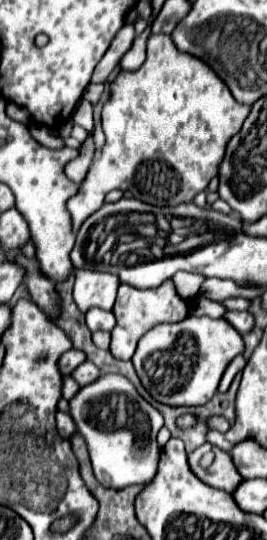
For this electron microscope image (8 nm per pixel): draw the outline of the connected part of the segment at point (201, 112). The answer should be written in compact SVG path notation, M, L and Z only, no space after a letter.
M153 34L147 40L147 60L135 72L121 70L111 82L111 98L103 106L101 126L105 132L105 146L101 156L97 156L79 184L77 194L67 200L67 212L71 214L73 232L105 204L105 196L111 190L117 190L125 182L137 200L149 202L153 206L179 206L191 202L199 192L207 188L211 178L217 176L217 166L225 154L229 138L241 128L241 122L247 118L249 106L241 106L231 94L225 82L205 66L199 58L179 52L171 36Z

